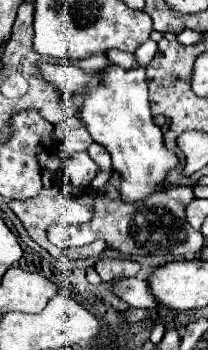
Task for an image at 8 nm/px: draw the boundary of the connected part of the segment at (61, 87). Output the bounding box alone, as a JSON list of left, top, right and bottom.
[38,40,178,202]

